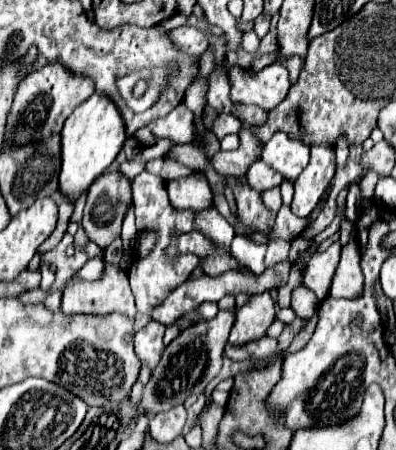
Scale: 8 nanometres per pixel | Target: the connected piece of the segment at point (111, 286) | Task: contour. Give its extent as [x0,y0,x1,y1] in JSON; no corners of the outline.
[61,263,137,319]

